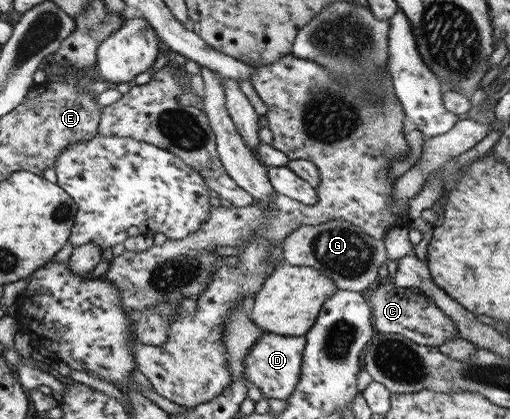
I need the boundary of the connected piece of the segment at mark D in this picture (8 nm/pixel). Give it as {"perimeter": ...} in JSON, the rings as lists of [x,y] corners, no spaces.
{"perimeter":[[[262,332],[245,354],[243,360],[245,380],[251,382],[262,393],[264,399],[276,398],[286,401],[298,382],[304,347],[304,337]]]}

